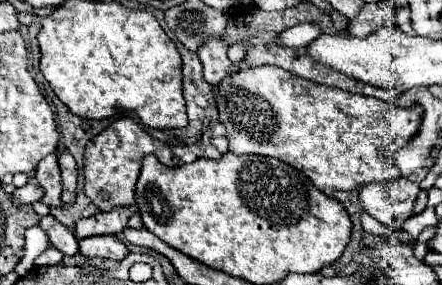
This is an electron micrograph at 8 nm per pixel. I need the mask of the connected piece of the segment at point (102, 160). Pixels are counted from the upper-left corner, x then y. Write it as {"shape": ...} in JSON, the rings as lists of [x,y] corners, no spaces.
{"shape":[[[120,117],[110,123],[100,135],[90,139],[84,151],[84,193],[100,211],[110,211],[112,207],[134,205],[134,187],[140,175],[144,155],[156,155],[164,165],[180,165],[176,155],[166,143],[150,137],[134,119]]]}

